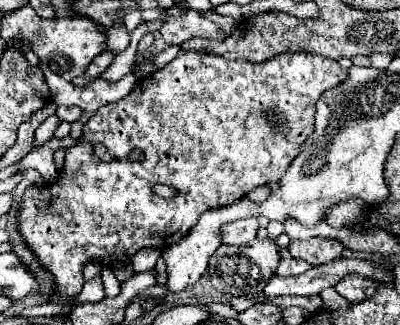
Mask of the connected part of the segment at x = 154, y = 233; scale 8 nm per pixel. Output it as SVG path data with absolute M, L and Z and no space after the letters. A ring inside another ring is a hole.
M179 53L169 65L165 65L159 71L149 73L145 79L137 81L137 85L133 87L133 91L121 99L119 103L109 103L105 107L101 107L97 111L97 115L87 121L83 125L83 135L77 139L77 143L73 147L67 147L65 151L65 161L63 161L63 169L59 171L59 179L55 183L47 183L41 189L37 189L37 185L31 185L25 189L23 199L19 201L19 231L23 235L25 245L35 253L37 261L41 263L43 269L47 269L53 277L53 285L55 291L51 295L49 301L53 303L69 303L75 301L75 297L81 293L83 287L83 267L87 263L103 263L107 267L115 267L121 263L127 263L139 249L143 247L155 247L155 249L163 249L163 247L171 247L173 243L177 243L179 239L183 239L191 227L197 223L197 219L215 207L223 207L229 205L241 197L245 197L251 189L267 185L271 181L279 181L283 177L283 173L287 171L287 167L293 163L293 159L299 153L299 147L305 143L305 139L313 133L315 129L315 103L321 97L323 91L337 87L339 83L343 83L347 79L347 71L343 71L339 67L337 61L321 57L321 55L311 55L311 53L295 53L295 55L281 55L275 57L267 63L247 63L247 61L227 61L225 57L217 57L217 55L207 55L207 53ZM101 143L107 147L107 151L115 157L115 161L107 163L101 161L95 151L93 145ZM139 149L143 153L141 159L133 161L129 155L131 151ZM157 183L165 183L165 185L175 185L179 189L179 193L171 199L163 199L157 197L153 193L153 185Z

